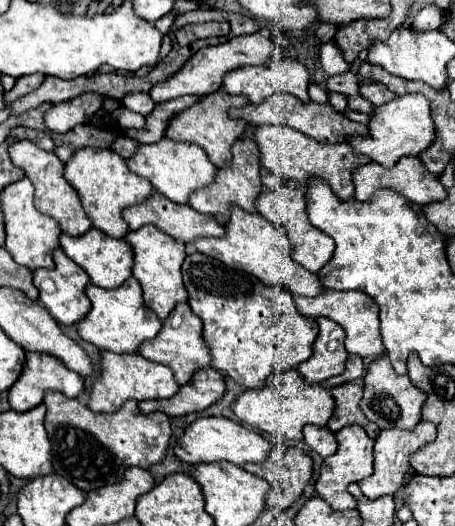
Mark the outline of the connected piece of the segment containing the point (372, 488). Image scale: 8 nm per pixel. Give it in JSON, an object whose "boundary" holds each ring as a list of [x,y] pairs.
{"boundary":[[[419,422],[413,430],[401,430],[401,428],[387,428],[387,430],[381,430],[377,440],[375,440],[375,472],[361,480],[359,486],[363,490],[363,494],[367,498],[379,498],[379,496],[393,496],[395,492],[399,492],[403,486],[405,486],[405,478],[411,470],[411,454],[415,454],[415,450],[431,444],[435,440],[435,424],[431,422]]]}

